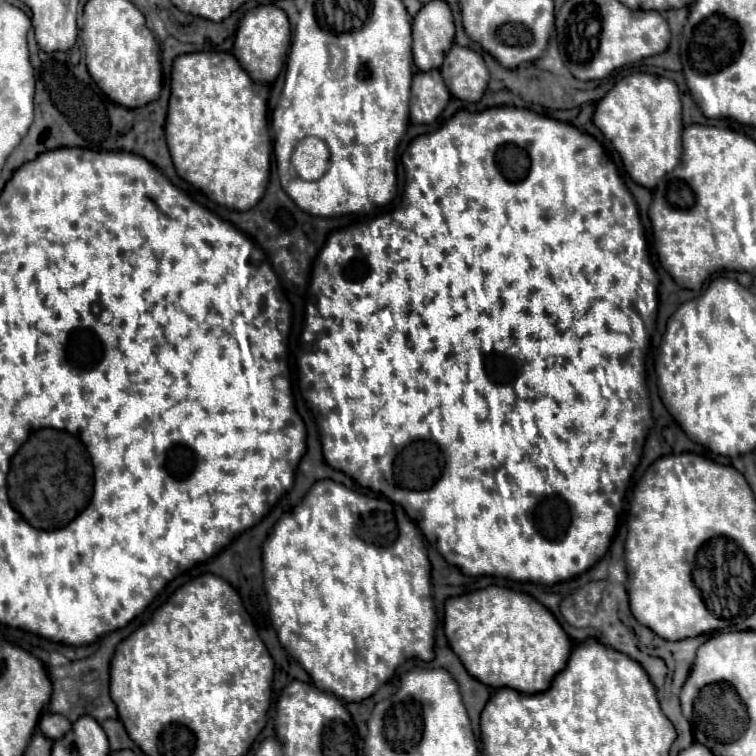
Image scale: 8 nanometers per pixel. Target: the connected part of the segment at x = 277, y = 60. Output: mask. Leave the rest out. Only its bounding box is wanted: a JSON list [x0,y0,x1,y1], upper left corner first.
[232,6,290,82]

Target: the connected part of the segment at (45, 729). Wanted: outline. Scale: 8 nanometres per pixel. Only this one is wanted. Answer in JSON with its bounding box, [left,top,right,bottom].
[40,714,72,740]

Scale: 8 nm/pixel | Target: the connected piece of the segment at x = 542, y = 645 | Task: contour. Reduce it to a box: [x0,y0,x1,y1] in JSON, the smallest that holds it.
[444,586,572,694]

